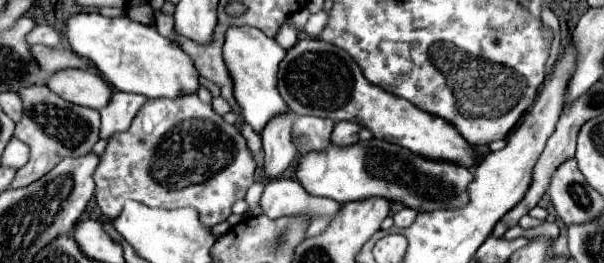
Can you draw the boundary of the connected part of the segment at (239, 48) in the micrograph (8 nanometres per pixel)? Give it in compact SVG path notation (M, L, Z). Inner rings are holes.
M233 26L225 34L223 58L235 84L235 98L237 98L237 104L241 106L245 122L257 134L263 132L269 120L289 112L285 100L279 96L279 90L277 90L277 72L279 72L279 62L283 60L283 56L285 56L285 50L273 38L267 38L259 28Z

